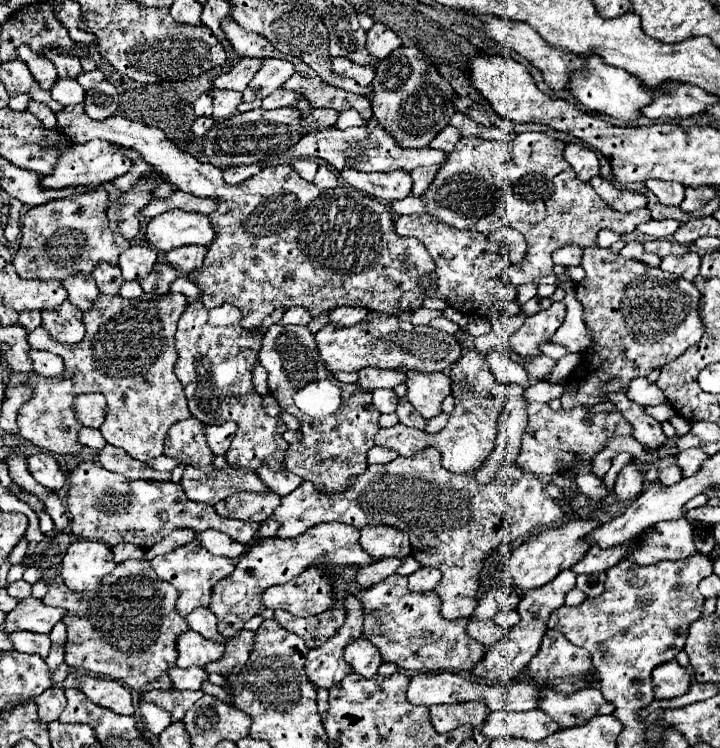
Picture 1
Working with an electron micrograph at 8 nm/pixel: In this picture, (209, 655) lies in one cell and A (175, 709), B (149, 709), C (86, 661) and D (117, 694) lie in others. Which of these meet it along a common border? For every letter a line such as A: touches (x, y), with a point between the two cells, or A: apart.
A: apart
B: apart
C: touches (175, 645)
D: apart

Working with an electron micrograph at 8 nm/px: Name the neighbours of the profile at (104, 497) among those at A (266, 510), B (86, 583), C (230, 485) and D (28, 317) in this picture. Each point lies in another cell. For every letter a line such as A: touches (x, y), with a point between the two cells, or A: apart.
A: touches (233, 518)
B: touches (94, 540)
C: touches (192, 499)
D: apart

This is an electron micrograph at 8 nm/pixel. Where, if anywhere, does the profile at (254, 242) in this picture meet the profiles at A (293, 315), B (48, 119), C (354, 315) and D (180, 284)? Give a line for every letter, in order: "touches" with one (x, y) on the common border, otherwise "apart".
A: touches (304, 306)
B: touches (56, 119)
C: touches (350, 305)
D: touches (195, 285)

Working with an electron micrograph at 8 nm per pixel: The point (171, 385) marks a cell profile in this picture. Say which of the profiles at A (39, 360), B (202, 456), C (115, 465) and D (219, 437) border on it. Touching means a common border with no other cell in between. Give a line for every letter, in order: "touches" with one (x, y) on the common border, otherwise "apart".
A: touches (50, 376)
B: touches (169, 429)
C: touches (127, 452)
D: apart

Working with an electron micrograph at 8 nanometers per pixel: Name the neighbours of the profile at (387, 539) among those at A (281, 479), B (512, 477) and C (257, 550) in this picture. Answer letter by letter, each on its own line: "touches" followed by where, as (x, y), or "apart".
A: apart
B: touches (395, 529)
C: touches (363, 548)

